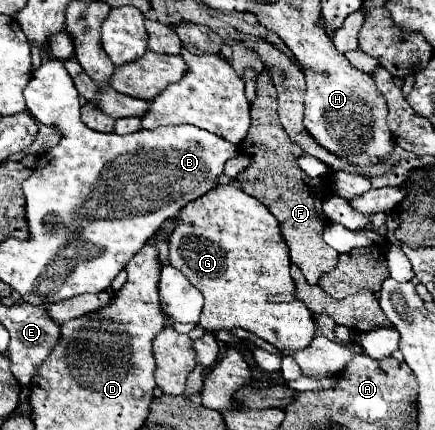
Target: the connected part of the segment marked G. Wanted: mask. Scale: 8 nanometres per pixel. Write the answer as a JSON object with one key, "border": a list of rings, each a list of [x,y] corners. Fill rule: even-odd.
{"border":[[[233,184],[217,186],[209,194],[189,202],[189,206],[181,210],[177,228],[169,236],[169,262],[173,268],[181,270],[185,278],[205,296],[199,326],[203,326],[207,332],[243,328],[279,350],[303,350],[313,340],[313,314],[309,312],[309,308],[305,308],[303,302],[295,300],[287,304],[267,300],[275,294],[293,294],[295,288],[289,276],[289,246],[281,238],[279,222],[261,202],[257,202],[257,198],[245,194]]]}

